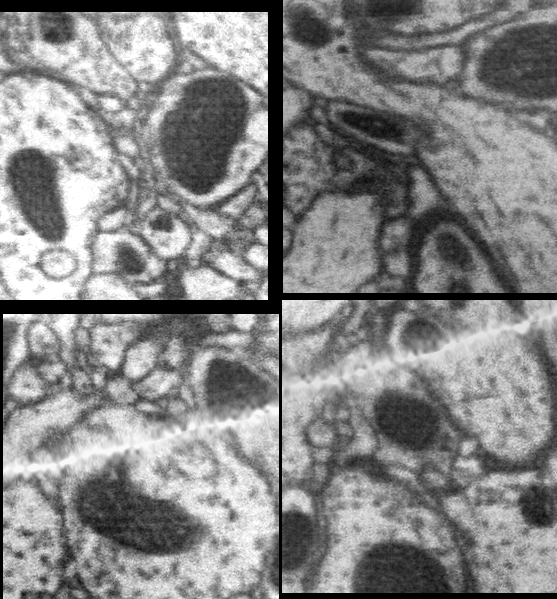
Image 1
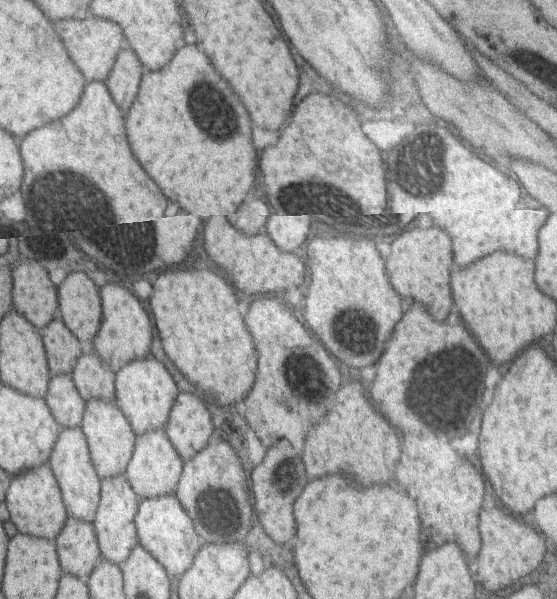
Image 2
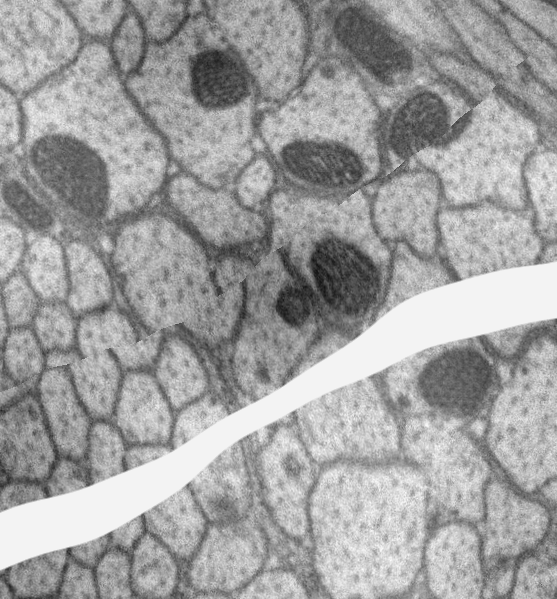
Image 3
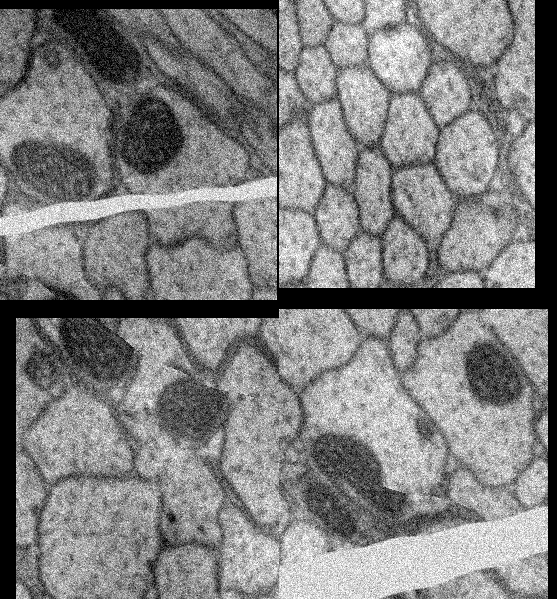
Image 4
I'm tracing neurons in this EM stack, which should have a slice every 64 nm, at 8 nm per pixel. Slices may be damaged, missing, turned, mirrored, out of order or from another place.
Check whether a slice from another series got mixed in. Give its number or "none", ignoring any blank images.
1

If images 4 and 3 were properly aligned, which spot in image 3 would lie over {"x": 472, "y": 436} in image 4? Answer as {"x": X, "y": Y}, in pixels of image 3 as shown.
{"x": 197, "y": 134}

